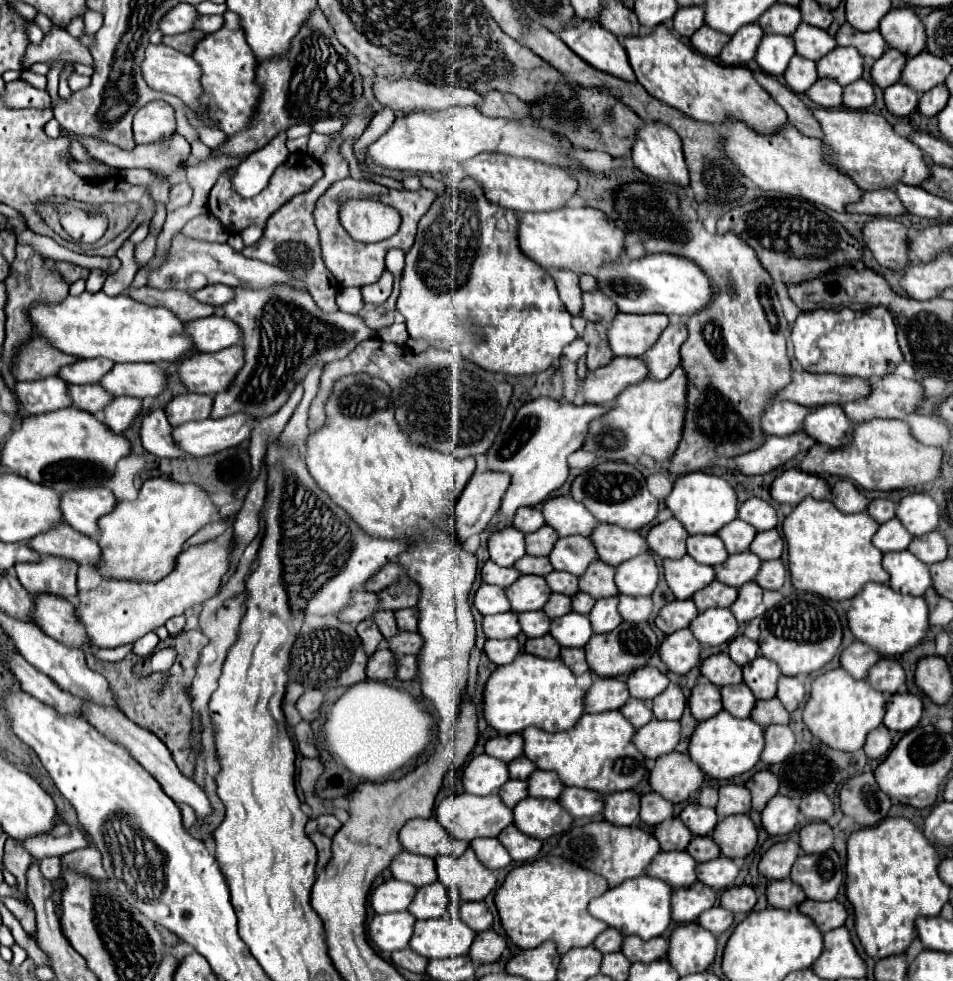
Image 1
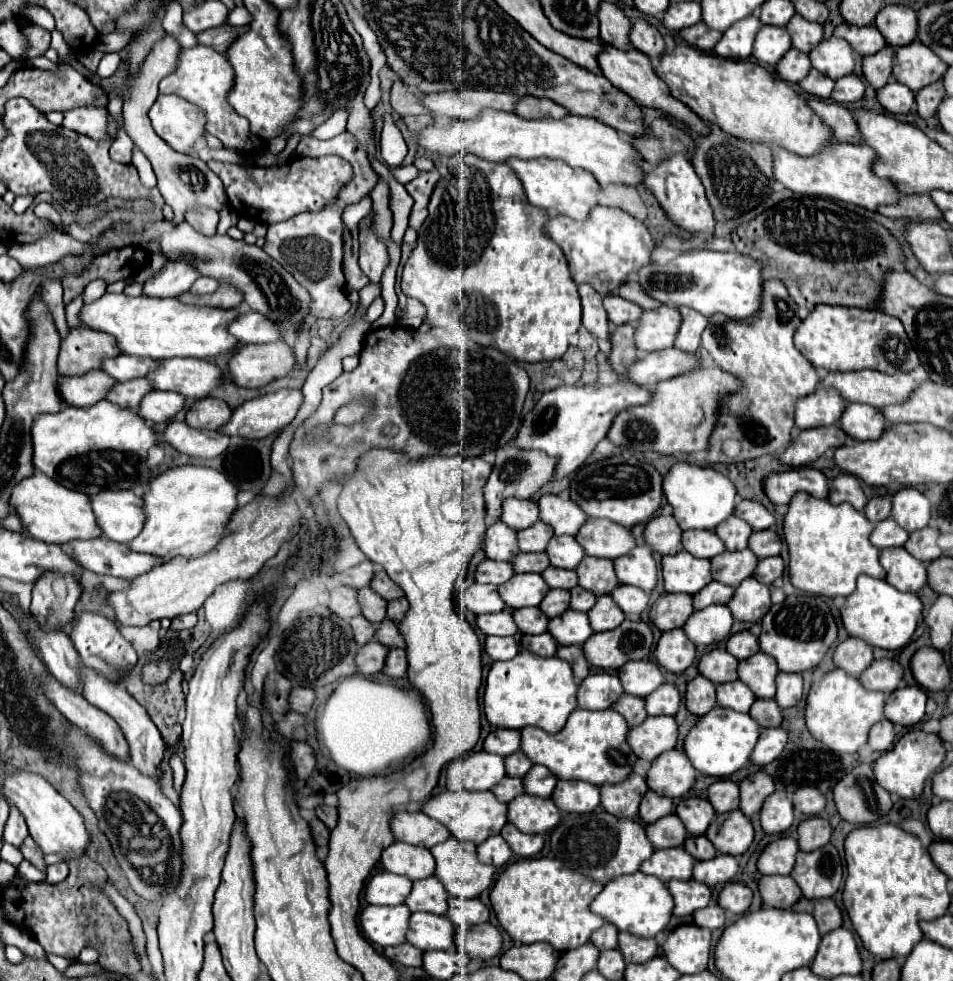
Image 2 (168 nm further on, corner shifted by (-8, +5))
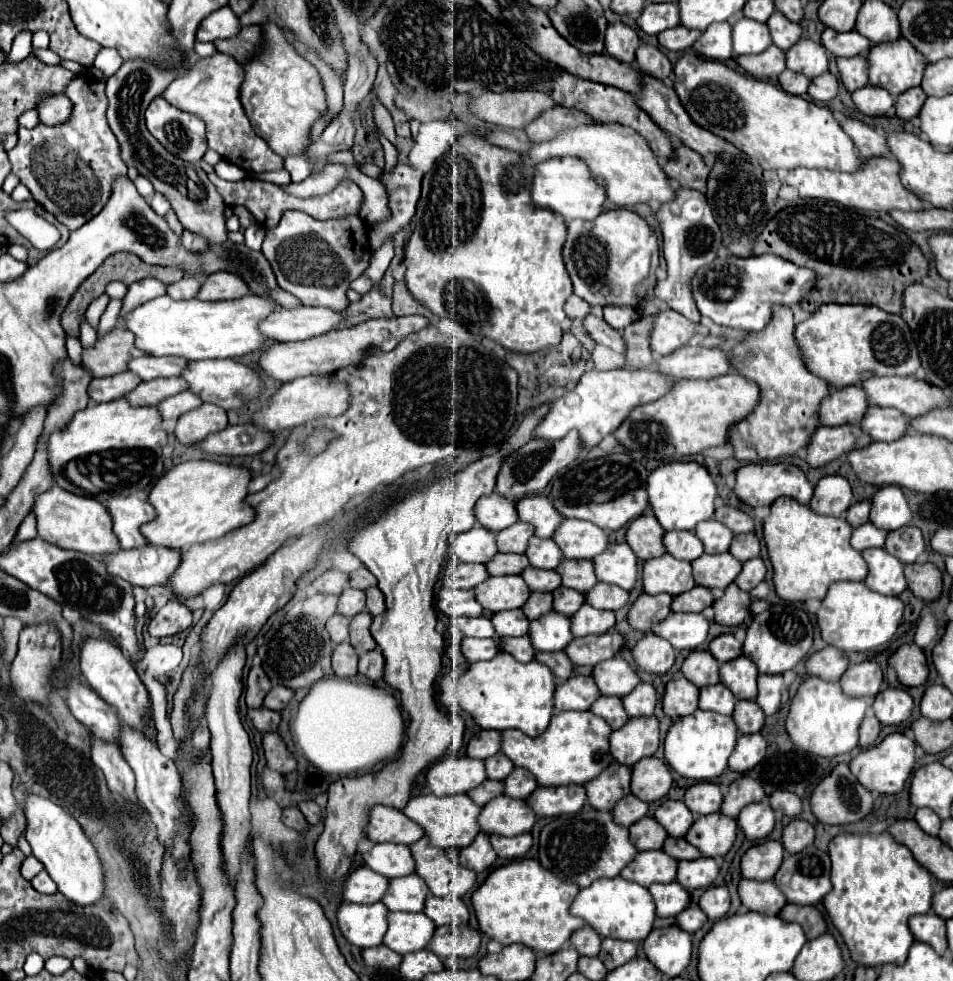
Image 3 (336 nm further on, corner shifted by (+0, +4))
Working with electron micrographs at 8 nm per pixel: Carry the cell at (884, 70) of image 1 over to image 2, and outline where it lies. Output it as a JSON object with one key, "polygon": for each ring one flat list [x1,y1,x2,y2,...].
{"polygon":[[884,47,876,55,866,55,862,59,862,73,864,79,874,87,880,89,890,81,892,75,892,63,894,63,894,47]]}

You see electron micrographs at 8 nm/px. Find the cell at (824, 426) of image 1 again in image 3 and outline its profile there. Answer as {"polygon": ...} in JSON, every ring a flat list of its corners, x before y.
{"polygon":[[872,406,866,410,864,418,860,420,860,428,872,440,892,442,908,430,908,418,902,412,896,412,892,408]]}

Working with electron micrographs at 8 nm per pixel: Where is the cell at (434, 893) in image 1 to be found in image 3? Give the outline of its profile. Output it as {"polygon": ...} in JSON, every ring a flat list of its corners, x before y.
{"polygon":[[410,874,404,878,390,880,388,896,384,896,384,904,390,910,404,910,404,912,422,912,424,900,428,896,428,886,418,874]]}

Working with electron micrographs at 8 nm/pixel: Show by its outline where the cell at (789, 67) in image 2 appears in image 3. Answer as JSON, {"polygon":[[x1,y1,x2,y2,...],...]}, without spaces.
{"polygon":[[772,46,768,50,764,50,762,54,756,56,738,56,736,62,750,74,756,78,776,78,780,76,780,72,786,70,786,54]]}

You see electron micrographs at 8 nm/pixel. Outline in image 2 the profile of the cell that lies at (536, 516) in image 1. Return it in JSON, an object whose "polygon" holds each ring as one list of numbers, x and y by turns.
{"polygon":[[506,499,502,503,502,515,500,521,512,527,514,531,532,527,540,519,538,505,534,501,524,501,524,499]]}

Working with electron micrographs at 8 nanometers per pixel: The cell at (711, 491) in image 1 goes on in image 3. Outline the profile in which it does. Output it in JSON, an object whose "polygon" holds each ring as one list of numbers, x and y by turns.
{"polygon":[[670,462,658,466,648,476,648,498,664,530,694,530,698,522,714,516,714,500,718,496,716,484,708,470,696,462]]}

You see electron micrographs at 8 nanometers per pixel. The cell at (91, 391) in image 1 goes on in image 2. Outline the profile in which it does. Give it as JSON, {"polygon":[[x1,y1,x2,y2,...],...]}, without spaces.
{"polygon":[[132,379,132,381,126,381,126,383,118,383,114,385,106,399,120,405,120,407,130,407,130,409,138,409,140,407,140,401,144,399,146,393,154,391,152,383,148,383,148,379]]}

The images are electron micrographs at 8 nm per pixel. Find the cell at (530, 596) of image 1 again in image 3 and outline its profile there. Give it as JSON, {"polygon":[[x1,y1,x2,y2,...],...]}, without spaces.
{"polygon":[[490,576,488,582,478,584,478,588,474,592,476,592,476,600,484,606,484,610,490,610,490,612,522,608,530,596,530,588,522,576]]}

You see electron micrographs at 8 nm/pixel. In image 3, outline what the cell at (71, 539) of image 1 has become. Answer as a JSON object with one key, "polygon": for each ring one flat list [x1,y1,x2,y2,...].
{"polygon":[[142,546,132,550,118,550,102,556,110,576,122,578,132,586,158,586,164,584,168,574,180,564,180,552,172,548]]}

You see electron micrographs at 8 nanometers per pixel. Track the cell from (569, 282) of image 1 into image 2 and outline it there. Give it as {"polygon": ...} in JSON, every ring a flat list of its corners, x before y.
{"polygon":[[588,285,578,287,582,299,582,325,600,339,610,339,610,323,602,305,602,295]]}

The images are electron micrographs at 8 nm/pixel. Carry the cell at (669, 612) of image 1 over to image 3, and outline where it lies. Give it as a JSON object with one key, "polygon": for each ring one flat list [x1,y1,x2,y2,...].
{"polygon":[[642,594,630,608,628,612,628,622,634,630,640,632,648,632,654,622,664,620,672,610,672,596,670,594,658,594,658,596,650,596,650,594]]}

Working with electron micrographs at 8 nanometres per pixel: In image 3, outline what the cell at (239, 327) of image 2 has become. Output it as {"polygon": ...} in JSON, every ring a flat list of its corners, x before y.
{"polygon":[[276,308,264,320,260,320,258,328,266,336,268,342,290,342,290,340,308,340,332,330,342,318,326,308,296,308,284,310]]}

